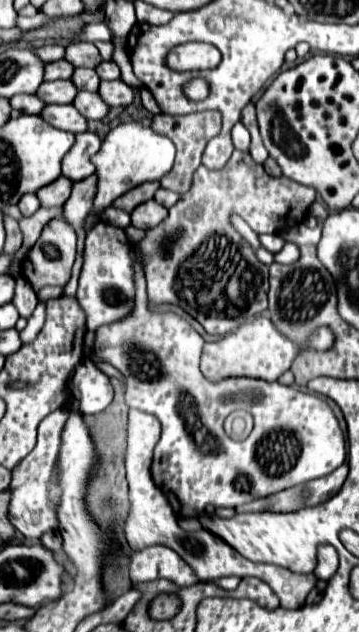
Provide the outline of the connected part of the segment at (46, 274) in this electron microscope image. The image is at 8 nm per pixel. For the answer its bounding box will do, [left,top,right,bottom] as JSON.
[22,219,76,289]

